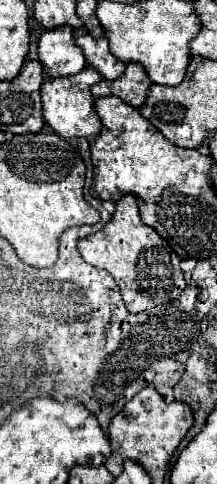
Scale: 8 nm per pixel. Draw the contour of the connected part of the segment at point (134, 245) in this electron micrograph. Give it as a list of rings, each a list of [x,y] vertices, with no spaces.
[[[124,195],[116,203],[112,219],[100,231],[78,239],[78,251],[86,263],[112,273],[130,313],[150,309],[150,305],[158,303],[160,297],[174,299],[184,289],[180,257],[152,227],[140,221],[138,205],[132,195]]]

